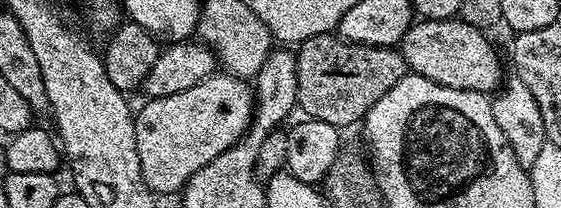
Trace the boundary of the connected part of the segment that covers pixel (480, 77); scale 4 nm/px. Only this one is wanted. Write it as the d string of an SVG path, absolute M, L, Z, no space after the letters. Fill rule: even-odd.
M461 19L440 21L416 20L405 31L401 52L408 70L438 85L461 91L494 94L505 80L499 53L491 46L484 30L473 27Z

